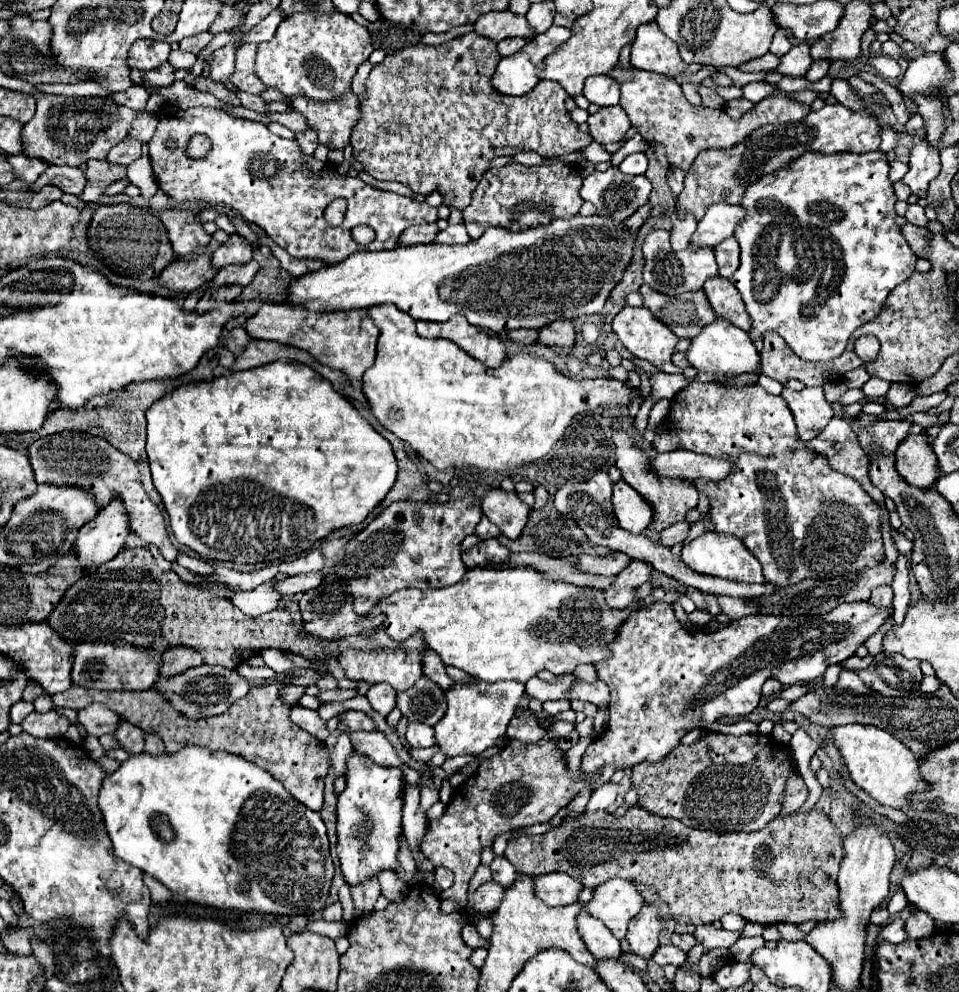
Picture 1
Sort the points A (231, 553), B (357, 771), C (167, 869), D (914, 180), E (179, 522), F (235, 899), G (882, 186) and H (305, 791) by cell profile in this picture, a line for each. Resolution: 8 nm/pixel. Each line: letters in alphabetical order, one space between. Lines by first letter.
A E
B
C F
D
G
H

